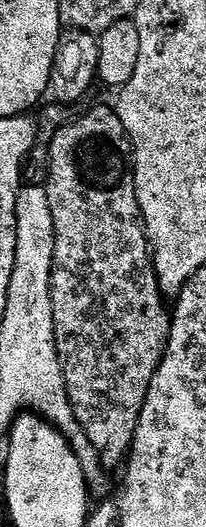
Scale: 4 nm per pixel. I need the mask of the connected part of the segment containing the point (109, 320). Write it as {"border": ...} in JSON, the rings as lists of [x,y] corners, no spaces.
{"border":[[[99,106],[88,114],[80,116],[76,122],[68,126],[60,125],[52,138],[49,138],[51,148],[51,175],[47,177],[47,195],[51,209],[51,229],[53,231],[53,268],[51,269],[51,299],[53,300],[53,324],[55,325],[55,347],[59,353],[59,363],[65,376],[67,395],[71,401],[73,412],[81,424],[83,434],[89,436],[98,452],[102,465],[122,467],[126,463],[131,445],[135,443],[135,433],[141,420],[141,412],[145,408],[145,400],[149,396],[149,388],[153,384],[153,376],[167,354],[167,345],[171,339],[172,311],[165,301],[159,287],[159,274],[155,270],[155,259],[151,249],[151,241],[147,239],[147,225],[141,212],[141,204],[135,191],[135,160],[133,143],[127,136],[127,130],[121,124],[118,113],[107,106]]]}

